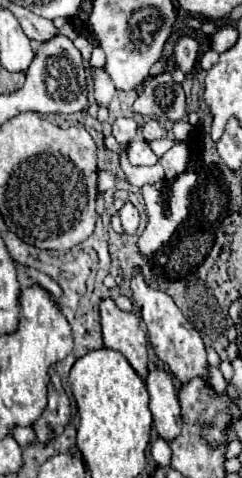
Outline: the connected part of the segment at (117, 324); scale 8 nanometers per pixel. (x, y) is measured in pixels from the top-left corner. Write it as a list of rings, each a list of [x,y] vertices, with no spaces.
[[[104,298],[100,302],[100,322],[102,322],[102,338],[104,346],[118,350],[126,356],[130,366],[146,378],[148,374],[148,354],[146,354],[146,334],[140,328],[140,320],[134,314],[122,312],[112,298]]]

